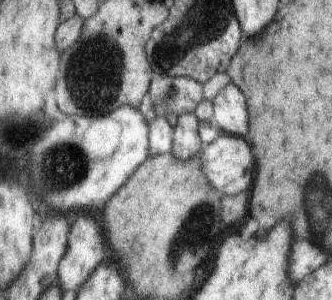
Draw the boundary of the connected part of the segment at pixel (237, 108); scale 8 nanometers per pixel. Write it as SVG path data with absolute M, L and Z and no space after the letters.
M232 84L220 93L215 103L217 114L213 123L226 133L250 138L252 114L244 89L240 85Z

